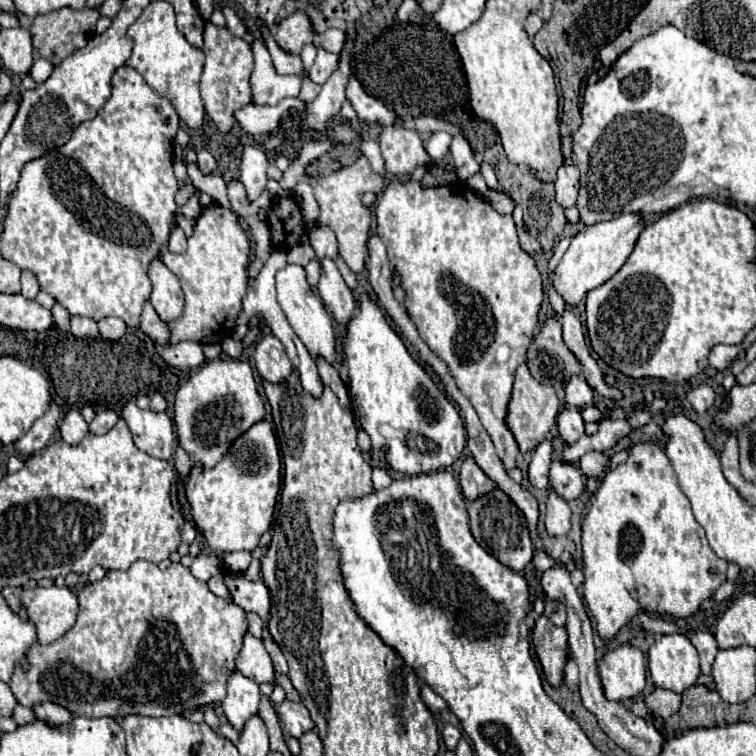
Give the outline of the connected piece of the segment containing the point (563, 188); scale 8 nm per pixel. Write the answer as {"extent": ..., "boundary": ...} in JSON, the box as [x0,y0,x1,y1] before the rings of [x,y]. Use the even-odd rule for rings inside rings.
{"extent":[555,165,579,207],"boundary":[[[561,165],[555,179],[555,201],[561,207],[573,207],[579,193],[579,169],[575,165]]]}

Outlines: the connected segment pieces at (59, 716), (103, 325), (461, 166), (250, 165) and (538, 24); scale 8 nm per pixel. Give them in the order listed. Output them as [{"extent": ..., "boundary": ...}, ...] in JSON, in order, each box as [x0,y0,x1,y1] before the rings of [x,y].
[{"extent":[33,703,73,727],"boundary":[[[41,703],[41,705],[33,707],[33,711],[39,721],[49,723],[51,727],[61,727],[61,725],[67,725],[73,721],[73,713],[57,703]]]},{"extent":[97,317,127,341],"boundary":[[[103,317],[97,321],[97,325],[99,325],[101,337],[109,341],[117,341],[127,331],[127,325],[117,317]]]},{"extent":[451,133,479,179],"boundary":[[[457,133],[453,135],[453,143],[451,143],[451,153],[453,153],[453,161],[455,161],[455,167],[457,167],[457,175],[459,179],[467,179],[471,175],[475,175],[479,169],[475,157],[473,157],[473,151],[467,143],[467,139],[463,137],[463,133]]]},{"extent":[239,143,267,199],"boundary":[[[243,143],[241,145],[241,167],[239,167],[241,183],[245,183],[249,199],[255,199],[261,195],[261,191],[267,185],[267,157],[265,153],[253,145]]]},{"extent":[525,13,543,37],"boundary":[[[531,13],[531,15],[527,17],[527,21],[525,21],[525,31],[527,31],[527,35],[533,37],[541,27],[543,27],[543,19],[541,19],[537,13]]]}]

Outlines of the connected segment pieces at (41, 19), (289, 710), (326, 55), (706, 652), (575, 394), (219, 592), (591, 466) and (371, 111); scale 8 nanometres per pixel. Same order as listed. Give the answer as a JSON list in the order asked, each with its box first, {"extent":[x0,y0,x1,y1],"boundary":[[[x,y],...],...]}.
[{"extent":[31,7,99,65],"boundary":[[[61,7],[47,15],[39,15],[33,19],[33,25],[31,25],[33,47],[41,57],[45,57],[53,65],[57,65],[57,63],[61,63],[61,59],[65,59],[65,55],[71,55],[73,51],[77,51],[77,49],[85,47],[85,43],[89,43],[89,39],[95,35],[97,19],[99,19],[97,7],[83,7],[83,9]]]},{"extent":[277,699,315,737],"boundary":[[[285,699],[279,707],[277,707],[277,715],[281,721],[283,731],[287,731],[291,737],[301,737],[305,731],[311,731],[315,727],[315,723],[309,717],[309,711],[303,703],[293,703],[289,699]]]},{"extent":[309,49,341,85],"boundary":[[[317,49],[317,59],[315,59],[315,63],[313,63],[311,71],[309,71],[309,77],[315,83],[323,85],[323,77],[329,77],[331,73],[335,73],[335,69],[339,67],[339,61],[341,61],[341,57],[337,53]]]},{"extent":[689,631,717,687],"boundary":[[[695,631],[695,633],[689,635],[689,639],[697,647],[699,659],[701,659],[701,675],[699,675],[697,683],[713,687],[711,663],[713,663],[715,655],[717,655],[717,643],[715,643],[715,639],[713,639],[713,635],[709,631]]]},{"extent":[565,375,593,409],"boundary":[[[575,375],[575,377],[567,383],[565,391],[567,391],[567,403],[573,405],[573,407],[583,409],[583,407],[587,407],[587,405],[593,403],[593,389],[591,389],[591,387],[585,383],[585,379],[581,379],[579,375]]]},{"extent":[207,575,231,599],"boundary":[[[223,575],[211,577],[211,579],[207,581],[207,585],[209,585],[209,589],[211,589],[211,591],[213,591],[217,597],[223,597],[223,599],[229,599],[229,597],[231,597],[231,591],[229,591],[229,587],[225,585]]]},{"extent":[579,451,607,479],"boundary":[[[593,451],[589,455],[583,455],[579,461],[579,467],[583,471],[585,477],[593,477],[593,479],[601,479],[605,475],[605,467],[607,467],[607,457],[599,451]]]},{"extent":[347,75,401,125],"boundary":[[[351,75],[347,83],[347,97],[353,103],[357,115],[365,123],[381,123],[381,125],[399,125],[401,119],[389,111],[381,101],[373,99],[371,95],[365,93],[361,83]]]}]

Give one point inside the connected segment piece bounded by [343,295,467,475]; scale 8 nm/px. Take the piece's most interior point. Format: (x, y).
(418, 429)

